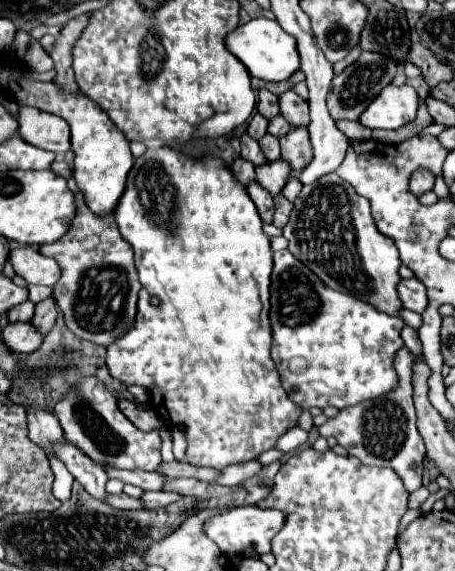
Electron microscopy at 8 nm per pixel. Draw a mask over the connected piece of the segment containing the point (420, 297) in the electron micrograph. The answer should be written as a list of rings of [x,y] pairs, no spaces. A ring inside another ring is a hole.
[[[403,279],[399,283],[399,295],[401,295],[401,301],[403,301],[403,307],[409,309],[409,311],[415,311],[415,313],[423,313],[429,299],[427,299],[427,289],[425,285],[419,283],[419,279]]]

